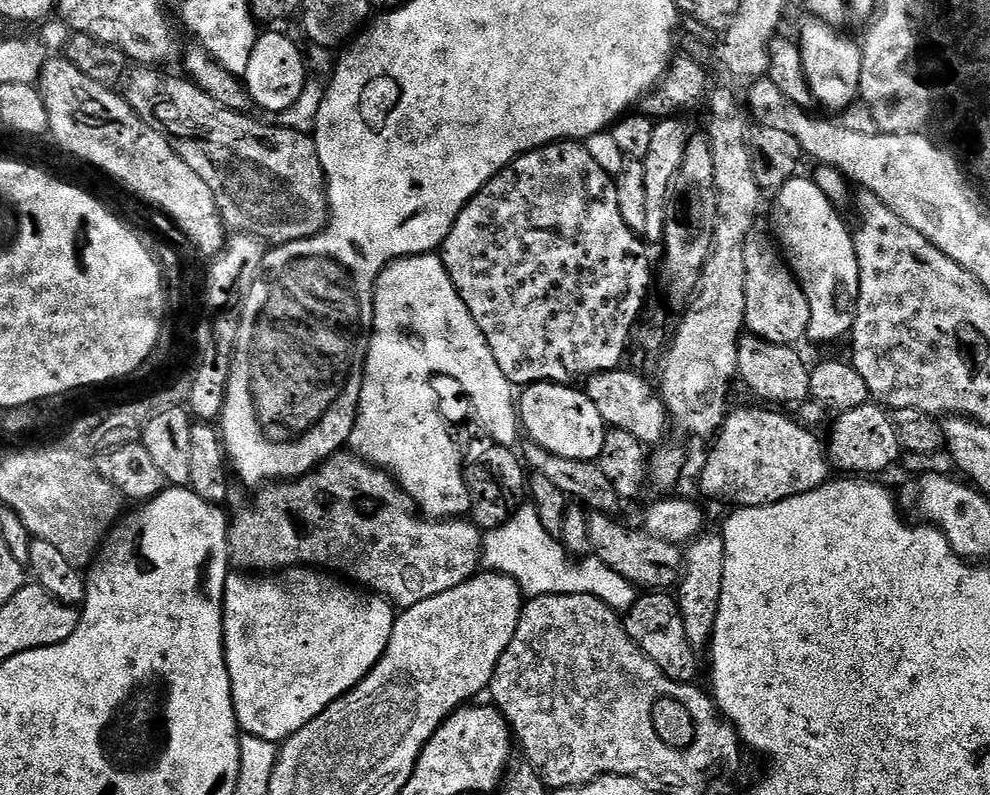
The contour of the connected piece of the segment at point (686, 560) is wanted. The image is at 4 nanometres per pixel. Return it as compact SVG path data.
M705 531L687 545L682 560L682 575L678 580L678 603L682 614L682 626L686 626L686 638L697 654L709 651L714 624L718 622L718 606L722 602L722 578L726 574L726 550L719 531Z

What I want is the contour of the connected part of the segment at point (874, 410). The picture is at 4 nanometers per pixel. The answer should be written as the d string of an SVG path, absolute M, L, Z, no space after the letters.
M869 402L858 406L858 410L839 413L832 424L832 433L826 436L828 462L837 473L857 472L860 478L876 478L899 456L902 456L900 439L894 430L891 415L881 405Z

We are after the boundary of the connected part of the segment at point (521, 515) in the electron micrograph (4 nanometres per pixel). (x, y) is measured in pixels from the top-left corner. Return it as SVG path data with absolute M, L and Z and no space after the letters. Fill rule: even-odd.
M532 502L525 503L502 528L489 531L483 537L482 560L491 571L514 578L528 598L590 594L621 614L627 614L638 599L636 585L622 578L622 574L614 574L601 560L584 558L577 562L570 558L563 543L546 532Z

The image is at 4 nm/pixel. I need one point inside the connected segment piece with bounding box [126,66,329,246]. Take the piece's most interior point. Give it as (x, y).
(268, 182)

